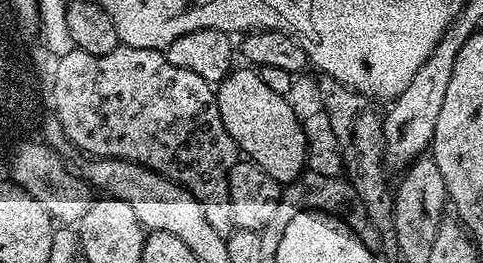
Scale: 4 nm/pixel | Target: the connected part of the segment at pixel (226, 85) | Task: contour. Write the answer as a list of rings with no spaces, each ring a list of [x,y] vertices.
[[[252,68],[233,69],[215,87],[218,112],[226,132],[236,141],[236,149],[247,161],[258,164],[262,172],[274,176],[281,184],[294,181],[305,173],[308,160],[303,121],[292,111],[285,95],[269,88]]]

